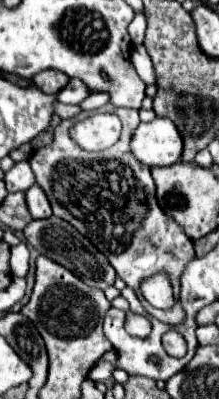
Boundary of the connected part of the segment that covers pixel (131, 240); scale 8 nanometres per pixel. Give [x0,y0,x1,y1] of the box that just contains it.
[26,104,194,324]

